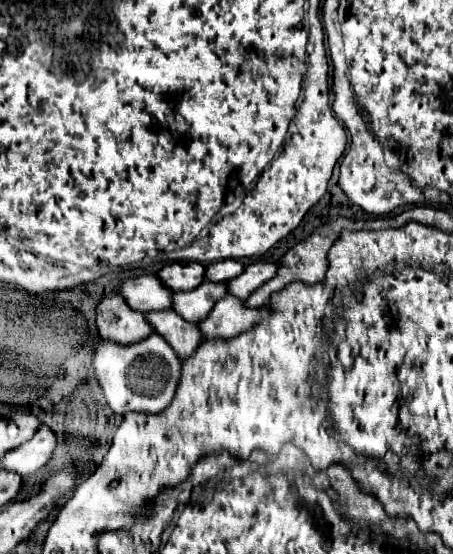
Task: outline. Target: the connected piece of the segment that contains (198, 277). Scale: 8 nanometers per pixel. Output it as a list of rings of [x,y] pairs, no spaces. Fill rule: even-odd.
[[[170,263],[170,265],[164,265],[156,273],[156,277],[160,277],[160,281],[164,281],[164,285],[168,285],[168,289],[172,289],[172,293],[190,291],[204,281],[204,265],[200,265],[200,263]]]

